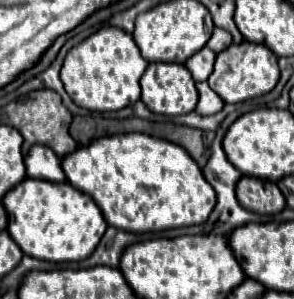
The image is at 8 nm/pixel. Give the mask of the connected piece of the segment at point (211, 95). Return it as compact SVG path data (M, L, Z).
M207 82L197 84L197 90L199 90L199 102L197 102L197 108L195 108L197 114L201 114L201 116L211 116L211 114L217 114L217 112L223 110L225 102L209 88Z

